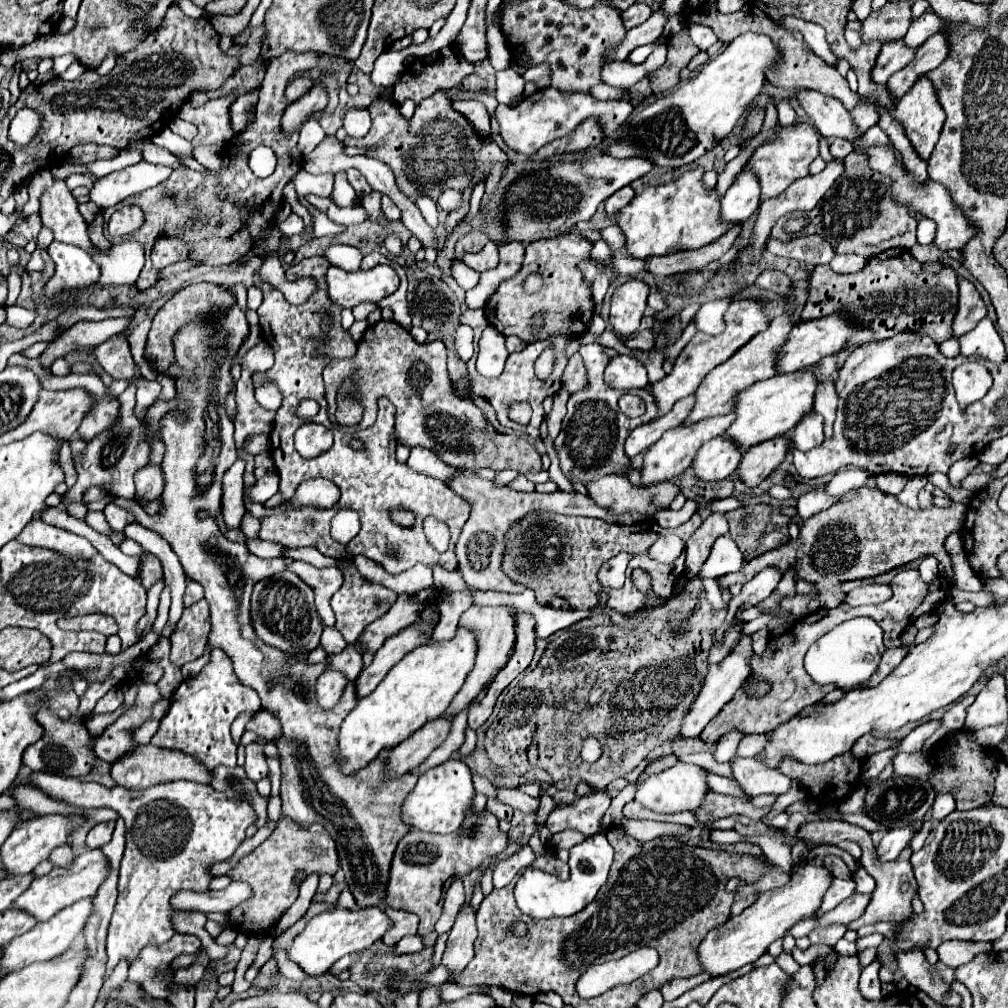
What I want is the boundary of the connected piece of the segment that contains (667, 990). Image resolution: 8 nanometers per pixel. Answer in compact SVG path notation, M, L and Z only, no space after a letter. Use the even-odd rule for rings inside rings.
M698 974L698 976L692 976L692 978L684 978L684 980L670 980L664 986L660 986L660 992L662 992L664 1000L670 1002L670 1000L676 1000L678 996L682 996L686 990L690 990L690 988L694 988L700 982L706 982L706 980L708 980L706 974Z

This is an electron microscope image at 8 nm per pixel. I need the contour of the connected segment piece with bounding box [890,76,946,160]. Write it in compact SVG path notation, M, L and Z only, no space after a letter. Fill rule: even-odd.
M926 76L920 78L890 114L896 118L896 122L902 124L906 138L910 140L916 154L928 160L946 120L930 80Z

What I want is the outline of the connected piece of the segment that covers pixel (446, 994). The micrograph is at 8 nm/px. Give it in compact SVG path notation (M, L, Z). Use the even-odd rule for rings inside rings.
M444 984L442 988L440 988L440 996L442 996L442 1000L458 1000L458 998L462 998L462 996L468 996L468 994L472 994L472 992L482 992L484 988L487 988L486 985L479 986L456 986L456 984Z

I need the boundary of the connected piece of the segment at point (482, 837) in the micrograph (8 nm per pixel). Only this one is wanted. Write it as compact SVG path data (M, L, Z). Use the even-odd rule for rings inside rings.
M468 808L468 818L464 820L464 826L460 826L458 832L452 834L424 834L420 830L410 830L398 844L388 890L386 890L386 902L394 908L410 910L418 914L420 918L420 936L428 936L434 932L434 924L440 918L442 912L442 900L450 885L460 878L464 878L468 872L472 872L484 858L496 856L506 848L508 834L504 834L498 828L498 820L492 812L474 812L474 808Z

